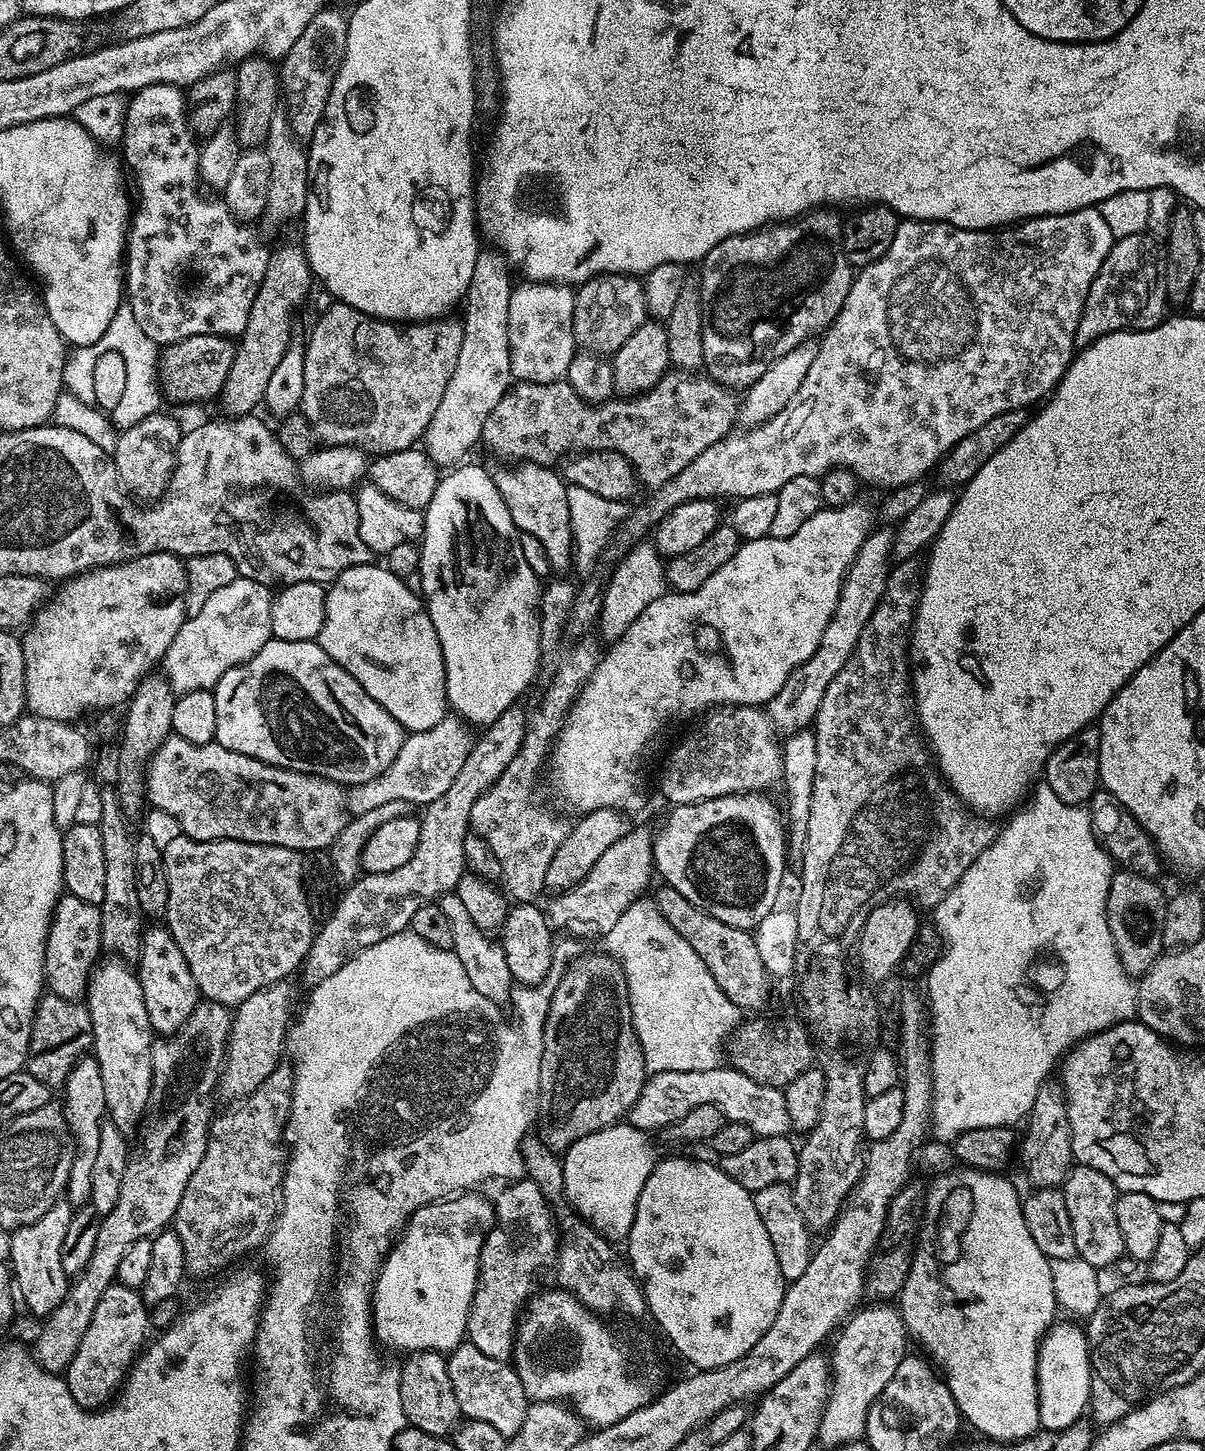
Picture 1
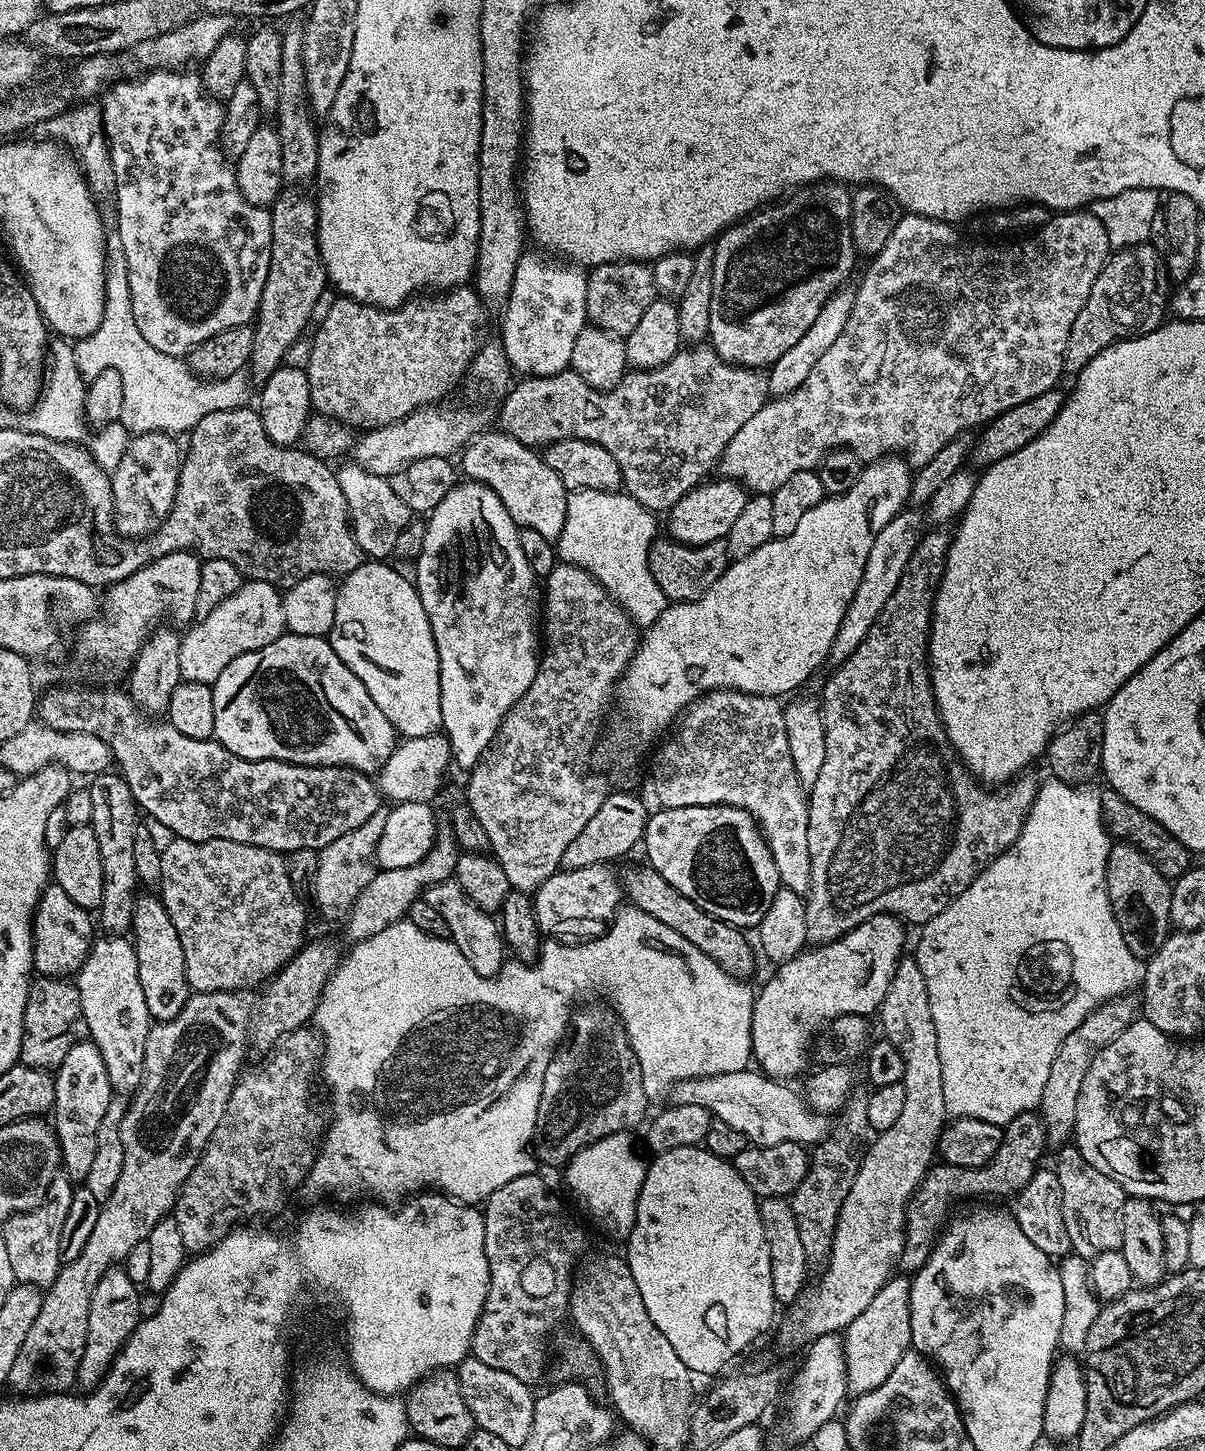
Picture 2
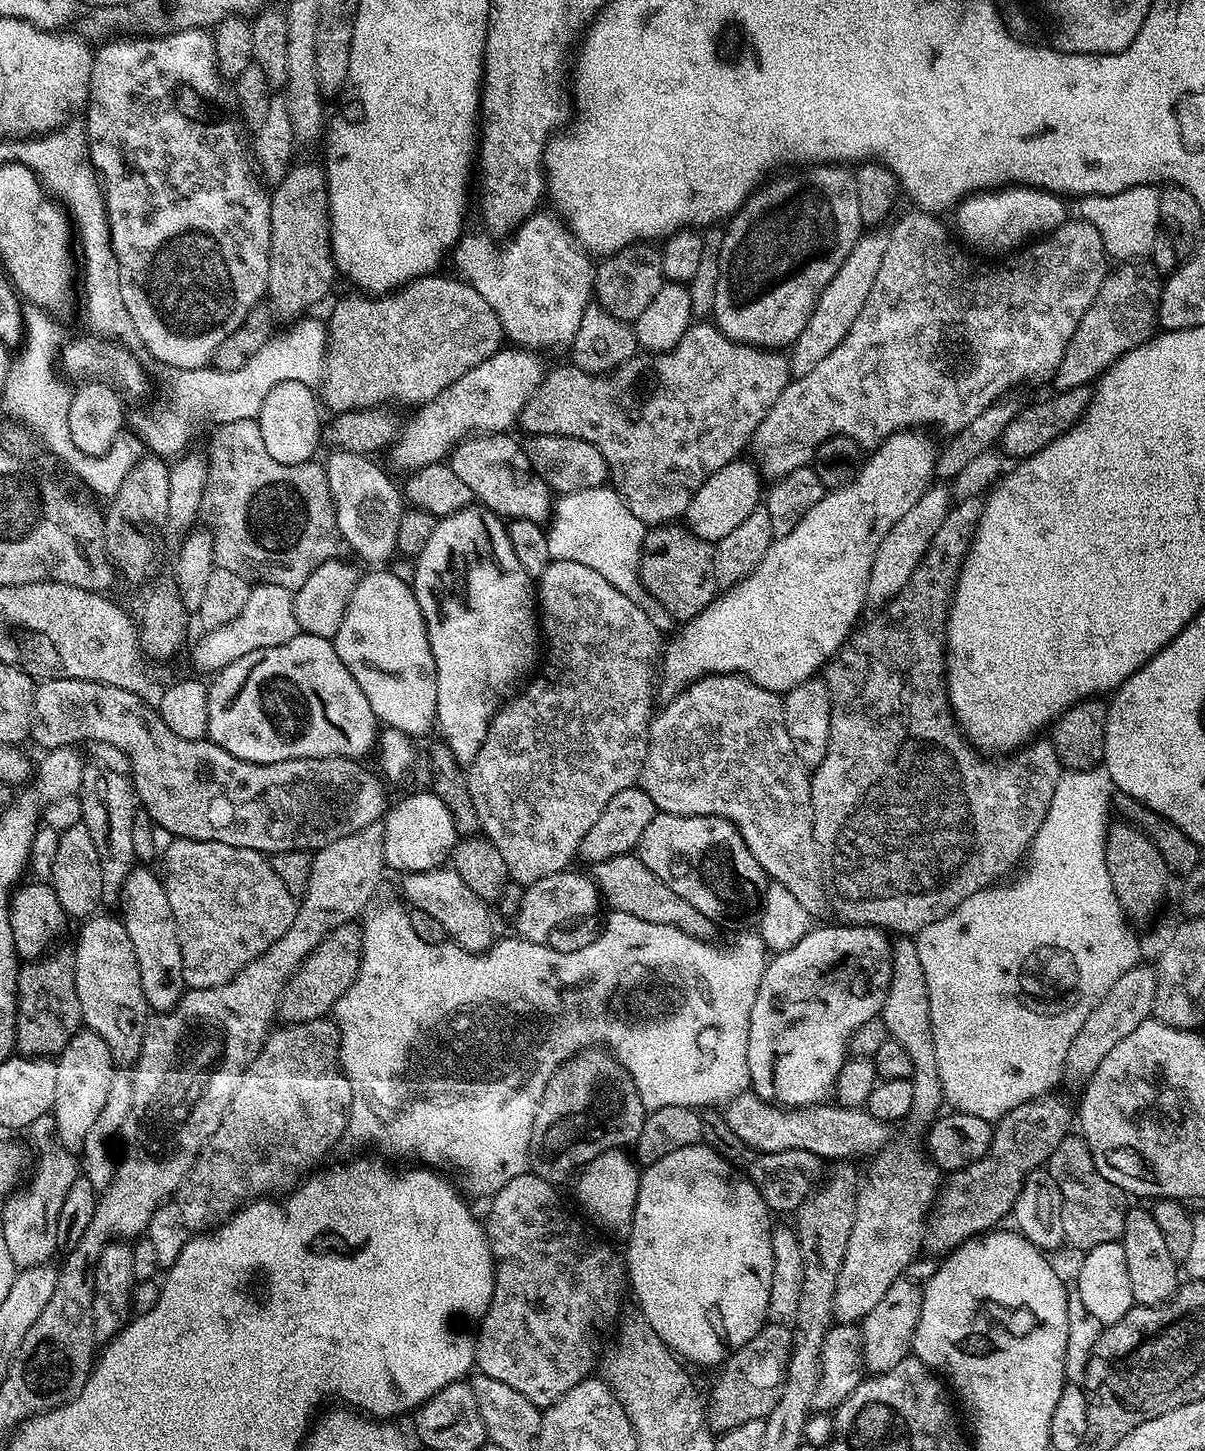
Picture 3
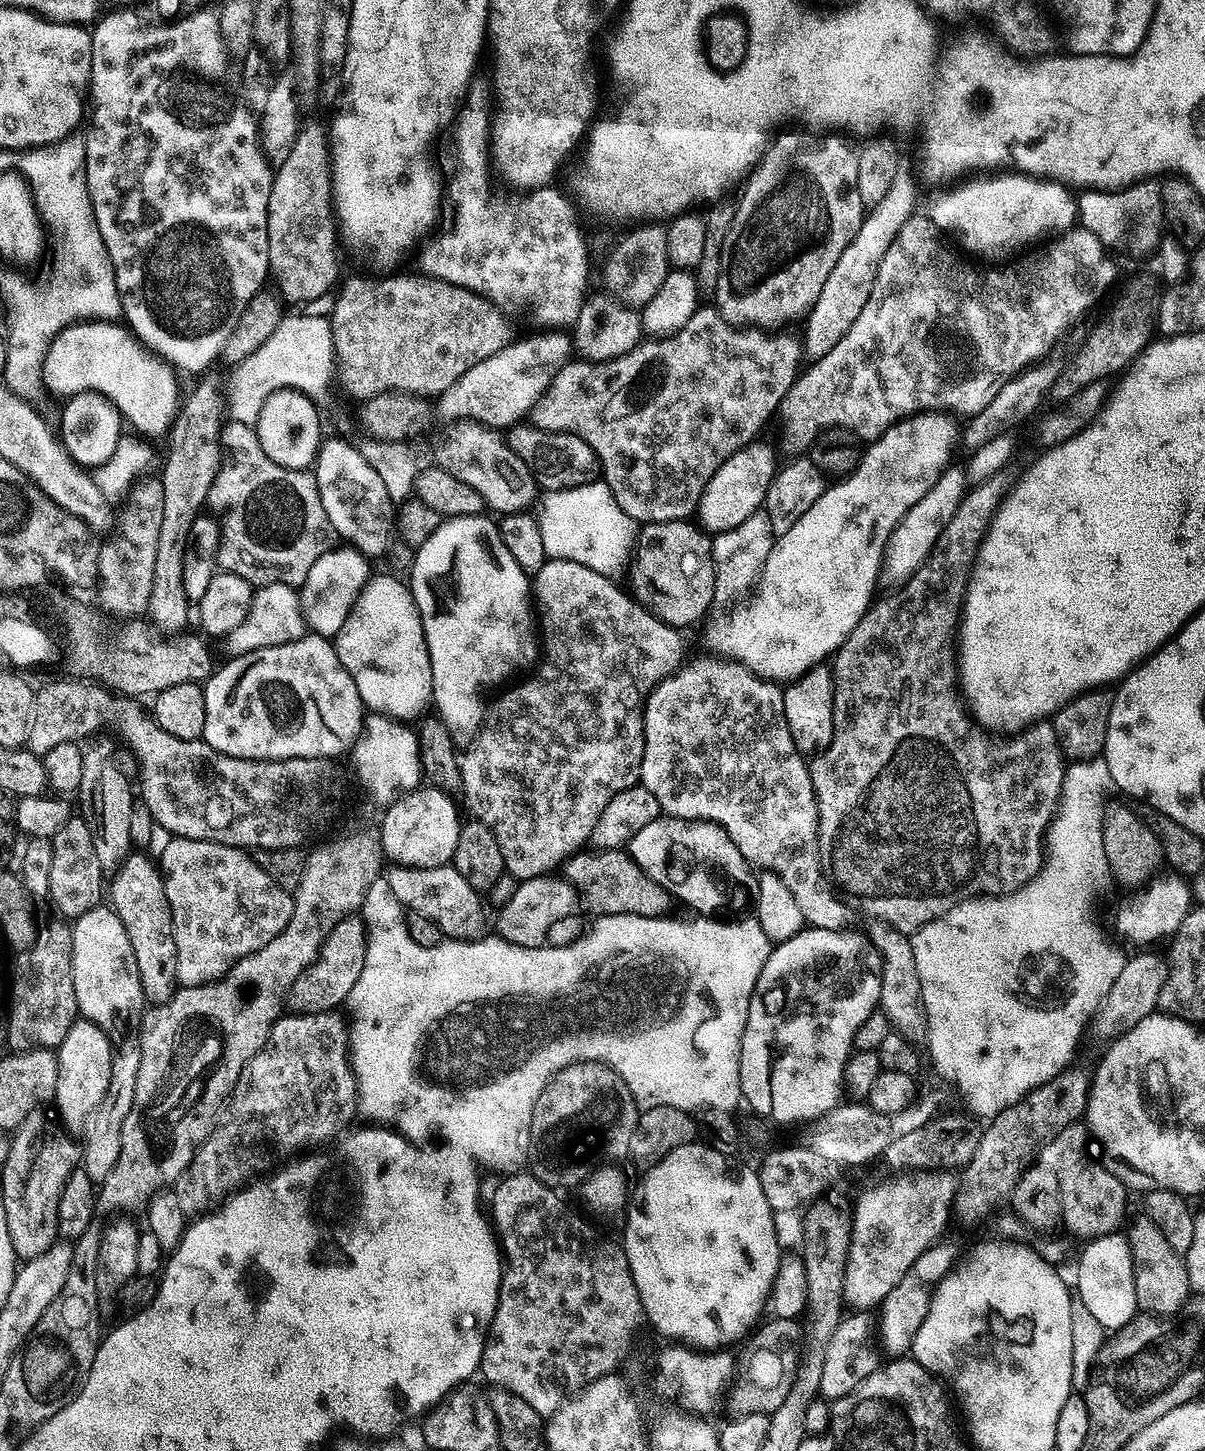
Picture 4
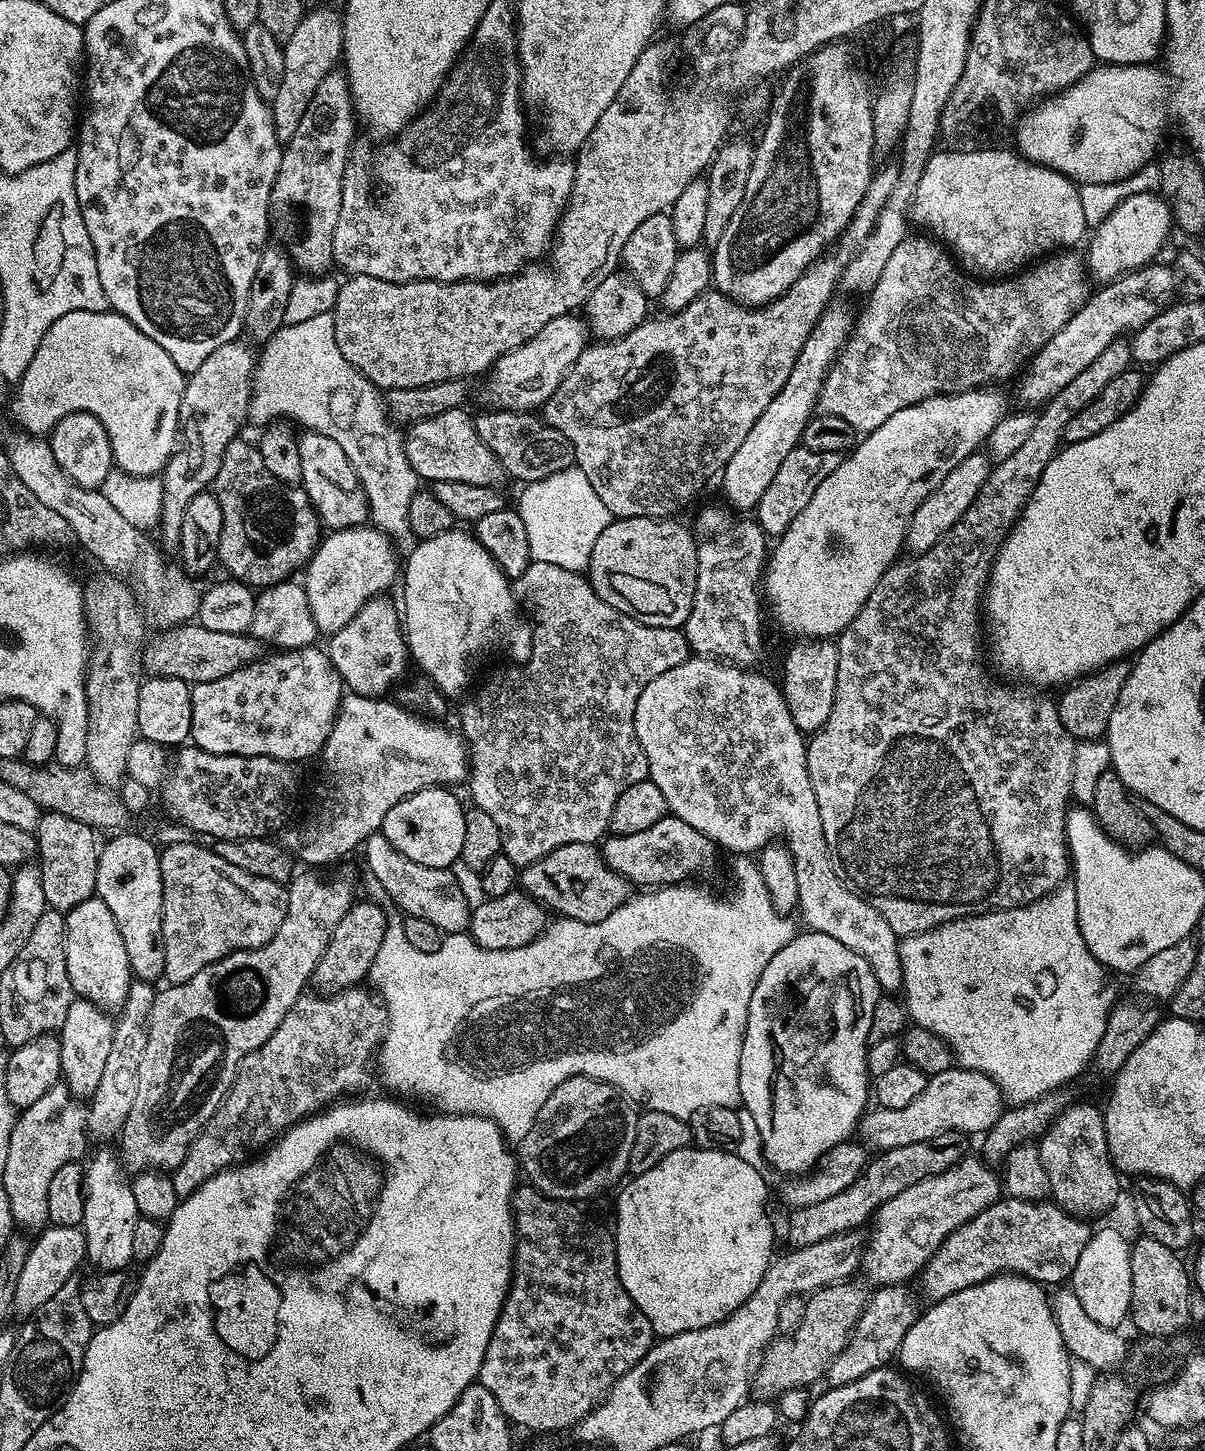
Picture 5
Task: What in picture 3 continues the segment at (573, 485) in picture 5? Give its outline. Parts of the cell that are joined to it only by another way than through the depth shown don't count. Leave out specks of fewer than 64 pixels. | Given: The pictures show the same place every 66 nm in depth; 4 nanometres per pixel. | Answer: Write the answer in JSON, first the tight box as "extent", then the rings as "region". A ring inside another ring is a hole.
{"extent":[546,488,646,601],"region":[[[582,488],[579,492],[563,493],[555,501],[546,531],[553,560],[582,562],[582,566],[598,570],[610,586],[631,600],[639,601],[645,595],[640,583],[640,551],[646,526],[632,513],[615,488]]]}

